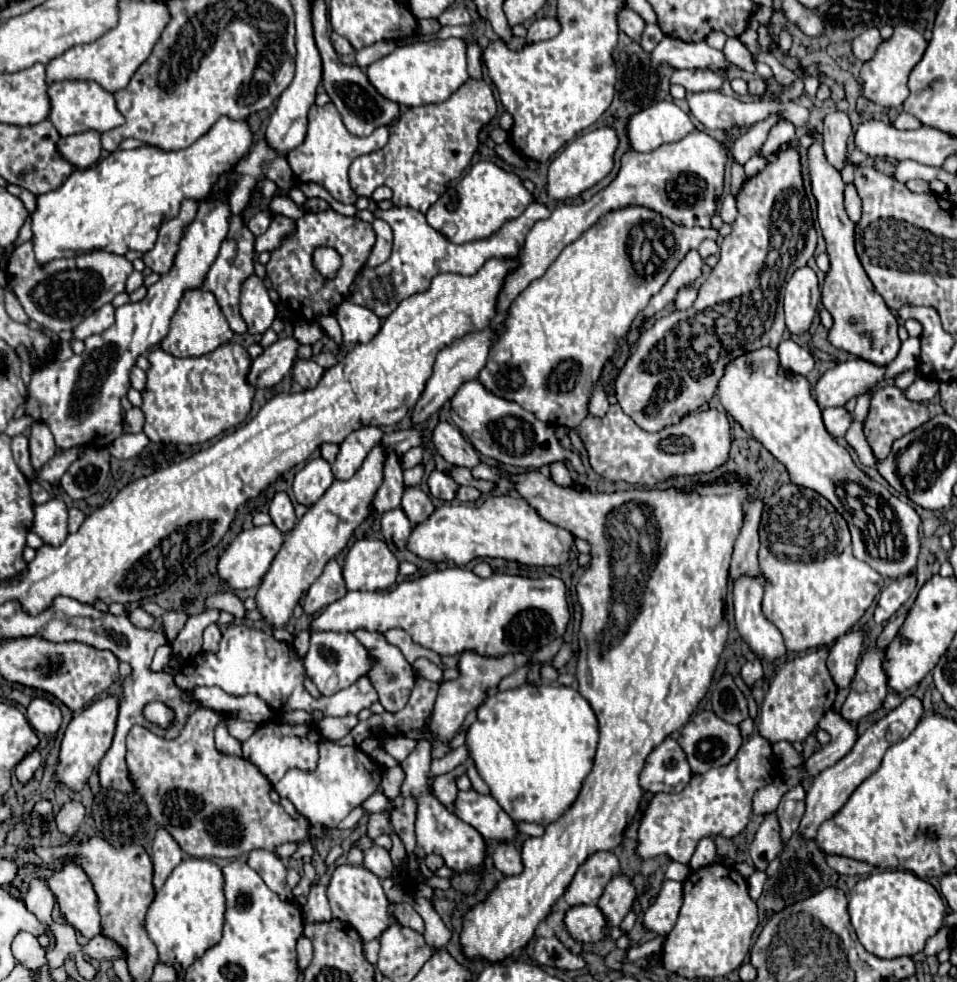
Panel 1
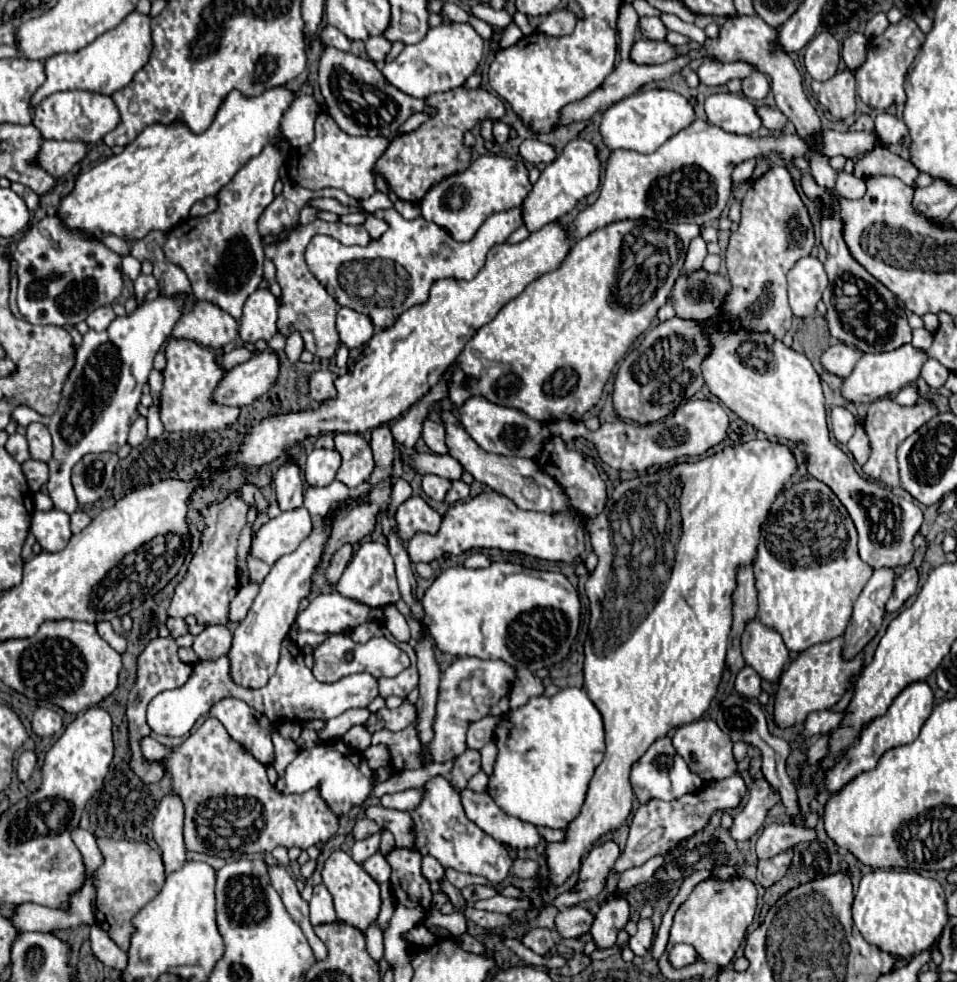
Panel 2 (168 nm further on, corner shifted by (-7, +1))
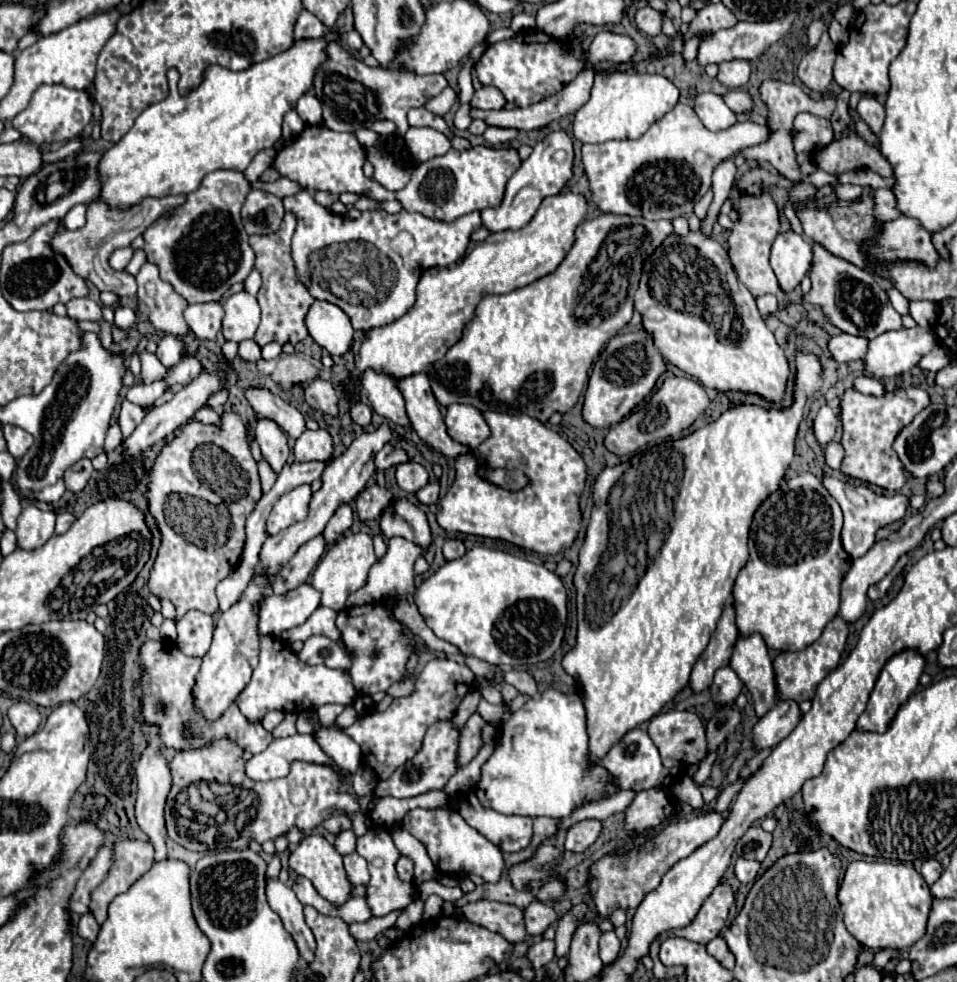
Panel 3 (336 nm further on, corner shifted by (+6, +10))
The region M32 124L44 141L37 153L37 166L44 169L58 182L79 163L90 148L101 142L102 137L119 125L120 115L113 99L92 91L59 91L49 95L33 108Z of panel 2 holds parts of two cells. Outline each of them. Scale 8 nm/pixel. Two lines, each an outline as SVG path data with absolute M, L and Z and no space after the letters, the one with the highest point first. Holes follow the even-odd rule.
M59 91L49 95L33 108L32 124L44 140L82 141L89 148L119 125L120 115L113 99L92 91Z
M44 140L41 148L39 148L39 153L37 153L36 163L37 166L44 169L51 177L54 177L58 182L65 179L60 178L69 173L73 169L75 163L79 163L87 151L90 151L90 148L87 144L82 141L56 141L56 140Z

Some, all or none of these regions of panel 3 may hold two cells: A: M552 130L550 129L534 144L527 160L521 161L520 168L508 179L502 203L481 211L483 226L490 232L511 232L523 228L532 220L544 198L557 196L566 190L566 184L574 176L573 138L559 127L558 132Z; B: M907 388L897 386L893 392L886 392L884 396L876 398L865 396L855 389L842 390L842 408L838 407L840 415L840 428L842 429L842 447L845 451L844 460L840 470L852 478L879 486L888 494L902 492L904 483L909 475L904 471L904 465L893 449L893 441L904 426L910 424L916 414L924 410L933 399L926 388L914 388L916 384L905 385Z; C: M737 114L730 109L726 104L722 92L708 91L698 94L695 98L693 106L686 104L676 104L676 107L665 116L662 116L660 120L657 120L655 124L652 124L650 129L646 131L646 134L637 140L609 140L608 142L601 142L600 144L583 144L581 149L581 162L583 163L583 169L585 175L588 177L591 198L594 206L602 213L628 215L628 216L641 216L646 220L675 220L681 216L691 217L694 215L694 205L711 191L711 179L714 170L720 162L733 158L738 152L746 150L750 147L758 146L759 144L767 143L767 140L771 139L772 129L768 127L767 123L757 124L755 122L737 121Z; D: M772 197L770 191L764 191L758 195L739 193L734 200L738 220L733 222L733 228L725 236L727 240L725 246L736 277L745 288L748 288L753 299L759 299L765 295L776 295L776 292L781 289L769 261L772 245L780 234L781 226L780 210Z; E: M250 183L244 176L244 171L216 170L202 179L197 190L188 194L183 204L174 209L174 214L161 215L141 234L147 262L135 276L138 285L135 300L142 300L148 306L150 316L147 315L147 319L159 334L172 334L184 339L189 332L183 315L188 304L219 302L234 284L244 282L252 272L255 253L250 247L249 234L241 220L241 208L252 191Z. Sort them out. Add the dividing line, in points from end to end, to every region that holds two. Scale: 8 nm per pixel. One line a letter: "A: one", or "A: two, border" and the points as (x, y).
A: one
B: one
C: two, border (693, 106), (692, 108), (697, 117), (712, 131), (724, 129), (736, 120)
D: one
E: two, border (147, 262), (153, 263), (157, 267), (159, 275), (188, 303)

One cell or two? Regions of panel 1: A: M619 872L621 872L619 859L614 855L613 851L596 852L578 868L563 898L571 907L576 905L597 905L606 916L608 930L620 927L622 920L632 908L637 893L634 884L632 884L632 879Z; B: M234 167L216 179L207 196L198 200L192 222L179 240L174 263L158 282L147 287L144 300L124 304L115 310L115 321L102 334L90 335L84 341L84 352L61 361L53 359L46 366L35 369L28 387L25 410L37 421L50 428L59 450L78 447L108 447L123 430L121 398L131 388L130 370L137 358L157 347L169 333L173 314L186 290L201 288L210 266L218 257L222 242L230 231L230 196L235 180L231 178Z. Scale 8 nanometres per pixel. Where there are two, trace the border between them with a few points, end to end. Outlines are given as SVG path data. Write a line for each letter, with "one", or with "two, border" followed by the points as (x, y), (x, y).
A: two, border (619, 874), (605, 886), (597, 900), (597, 904)
B: one

